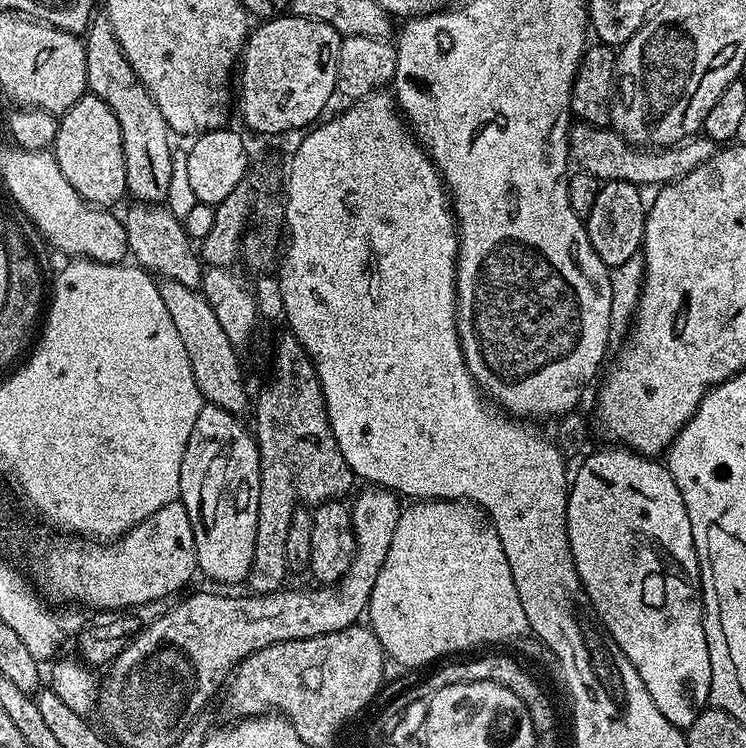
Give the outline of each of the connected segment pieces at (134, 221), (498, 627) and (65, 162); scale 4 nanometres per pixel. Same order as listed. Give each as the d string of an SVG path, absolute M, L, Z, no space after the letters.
M136 202L131 206L133 208L122 216L131 259L149 274L180 282L184 287L199 289L206 268L194 247L193 240L186 234L181 217L164 208L168 206L163 203Z
M421 500L412 502L401 511L398 526L394 526L394 538L390 538L390 550L386 550L386 562L382 562L382 570L378 570L378 582L374 582L374 590L370 594L370 602L366 613L367 623L378 642L384 648L385 657L404 668L420 668L431 660L439 661L448 658L451 652L460 652L463 648L472 648L475 644L496 644L499 640L512 640L523 632L529 631L526 610L522 610L522 598L518 598L518 586L514 586L514 574L510 574L510 562L506 562L506 550L502 550L502 542L495 528L486 519L485 513L474 504L462 500Z
M86 94L78 98L78 102L74 102L74 106L59 117L59 121L54 155L62 174L66 174L66 182L70 182L70 186L90 204L112 206L108 204L125 199L128 187L124 143L114 110L110 110L100 96Z

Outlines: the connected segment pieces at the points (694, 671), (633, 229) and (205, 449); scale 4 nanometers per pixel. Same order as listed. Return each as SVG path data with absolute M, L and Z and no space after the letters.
M623 446L608 447L612 448L604 448L601 452L590 454L588 452L579 461L580 469L571 477L566 510L568 545L572 551L574 566L578 570L578 578L590 598L596 619L612 635L612 641L622 650L622 654L626 654L630 666L638 670L638 678L642 678L642 686L650 690L650 698L654 698L654 706L658 706L659 712L666 717L666 722L670 722L675 728L687 730L694 722L694 718L698 718L698 714L704 711L709 703L712 671L710 670L710 650L704 633L704 598L700 591L700 563L696 557L690 518L686 514L686 502L682 502L682 494L678 494L678 486L670 470L659 459L642 456L639 452L633 452L632 449Z
M609 180L601 183L598 198L594 198L594 210L586 217L586 227L590 246L594 246L594 254L602 258L609 270L622 266L630 258L641 251L646 226L646 200L640 197L641 189L630 182Z
M205 403L204 409L194 421L194 428L190 430L190 438L186 442L186 452L182 454L182 468L180 470L179 503L183 504L186 514L190 518L190 526L194 536L194 550L196 551L196 566L202 573L205 572L212 580L220 584L241 584L248 579L248 572L252 568L252 555L254 554L254 534L258 526L258 494L260 493L260 449L256 447L256 437L239 424L237 417L231 412L222 410L217 404Z

